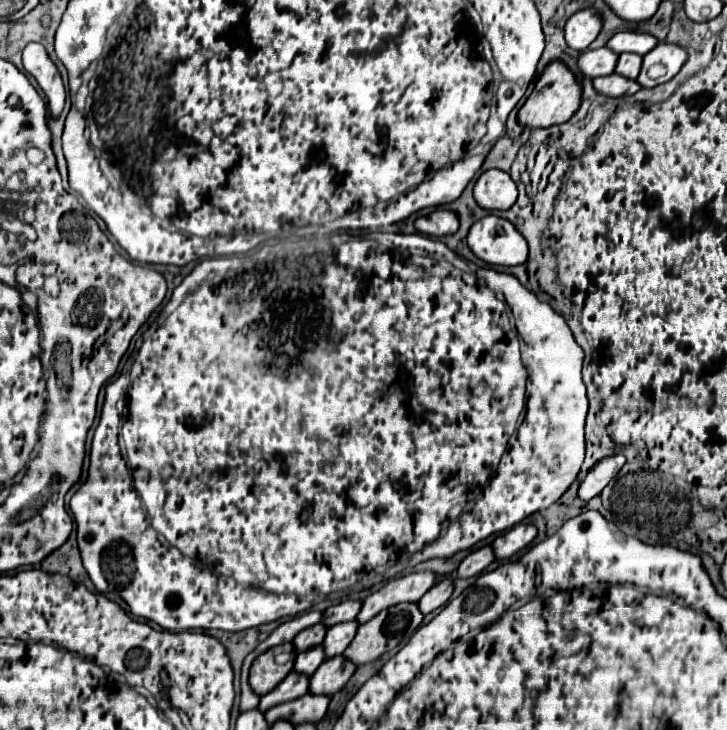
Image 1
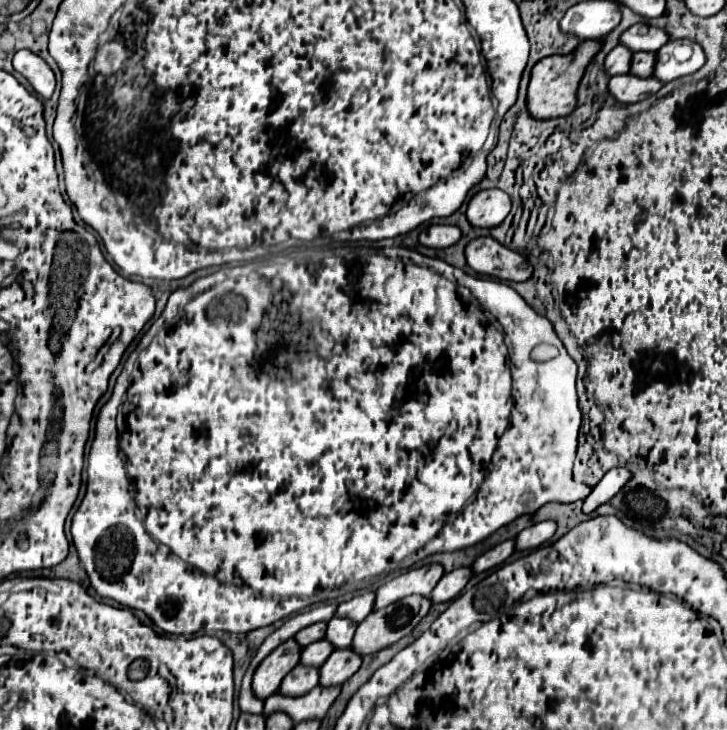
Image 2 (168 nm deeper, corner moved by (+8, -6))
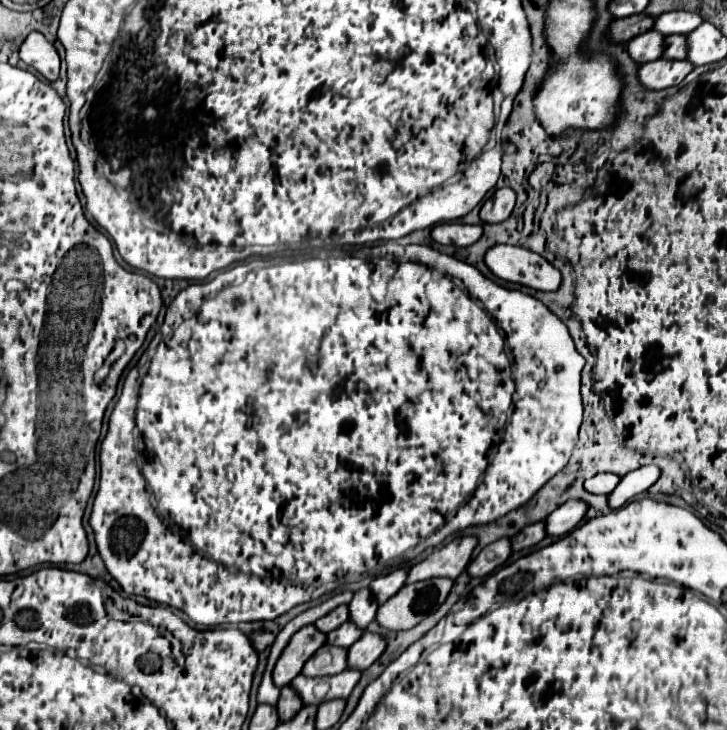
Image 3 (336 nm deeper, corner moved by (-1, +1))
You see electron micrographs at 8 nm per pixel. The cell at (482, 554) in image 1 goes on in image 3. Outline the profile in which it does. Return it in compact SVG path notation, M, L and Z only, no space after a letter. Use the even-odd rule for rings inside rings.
M544 521L528 525L518 535L514 535L510 539L512 541L512 551L522 551L522 549L528 549L528 547L534 547L544 537L546 537L546 533L544 533Z

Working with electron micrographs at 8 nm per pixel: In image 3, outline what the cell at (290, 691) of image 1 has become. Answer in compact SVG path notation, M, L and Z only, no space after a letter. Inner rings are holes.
M322 645L304 665L304 677L320 677L320 675L336 675L346 669L346 649L334 645Z

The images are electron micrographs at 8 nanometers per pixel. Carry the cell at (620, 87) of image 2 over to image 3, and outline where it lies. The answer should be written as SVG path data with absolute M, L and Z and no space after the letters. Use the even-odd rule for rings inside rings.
M656 59L638 67L638 81L650 91L660 91L678 85L694 67L688 61Z

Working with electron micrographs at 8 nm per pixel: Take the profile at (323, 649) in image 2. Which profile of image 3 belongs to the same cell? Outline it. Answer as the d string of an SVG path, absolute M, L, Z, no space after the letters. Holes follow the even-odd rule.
M346 621L344 625L340 625L338 629L334 629L334 631L330 631L330 633L326 635L326 645L350 647L350 645L360 637L360 635L362 635L362 631L360 631L354 623Z

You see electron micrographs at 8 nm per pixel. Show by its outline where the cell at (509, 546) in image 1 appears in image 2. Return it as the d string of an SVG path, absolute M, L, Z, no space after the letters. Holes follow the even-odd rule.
M547 520L547 522L537 522L529 528L525 528L523 532L519 532L517 540L517 550L529 550L529 548L539 548L541 544L545 544L547 540L553 538L557 530L557 522Z

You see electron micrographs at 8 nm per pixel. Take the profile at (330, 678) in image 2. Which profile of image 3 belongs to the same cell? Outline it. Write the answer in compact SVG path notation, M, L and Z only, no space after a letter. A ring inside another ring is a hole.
M364 631L362 637L348 647L348 667L356 671L368 669L386 649L386 641L378 633Z

